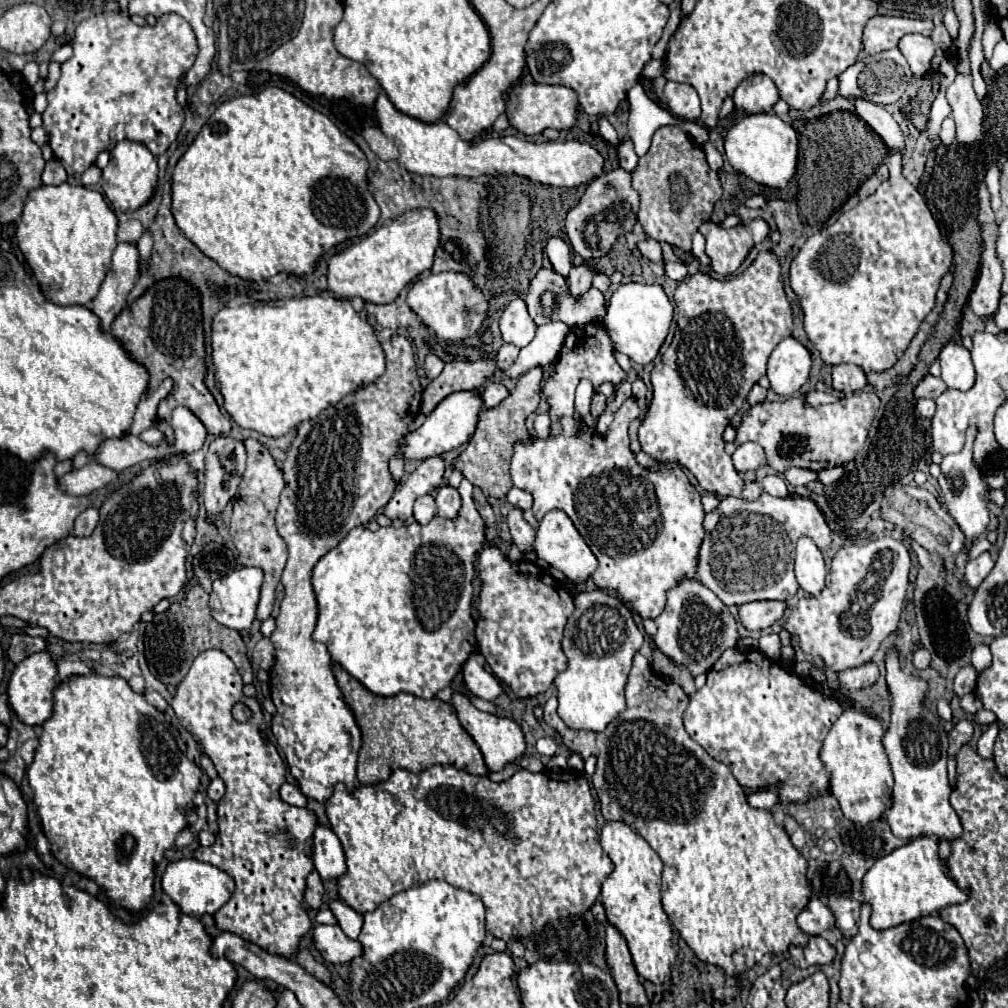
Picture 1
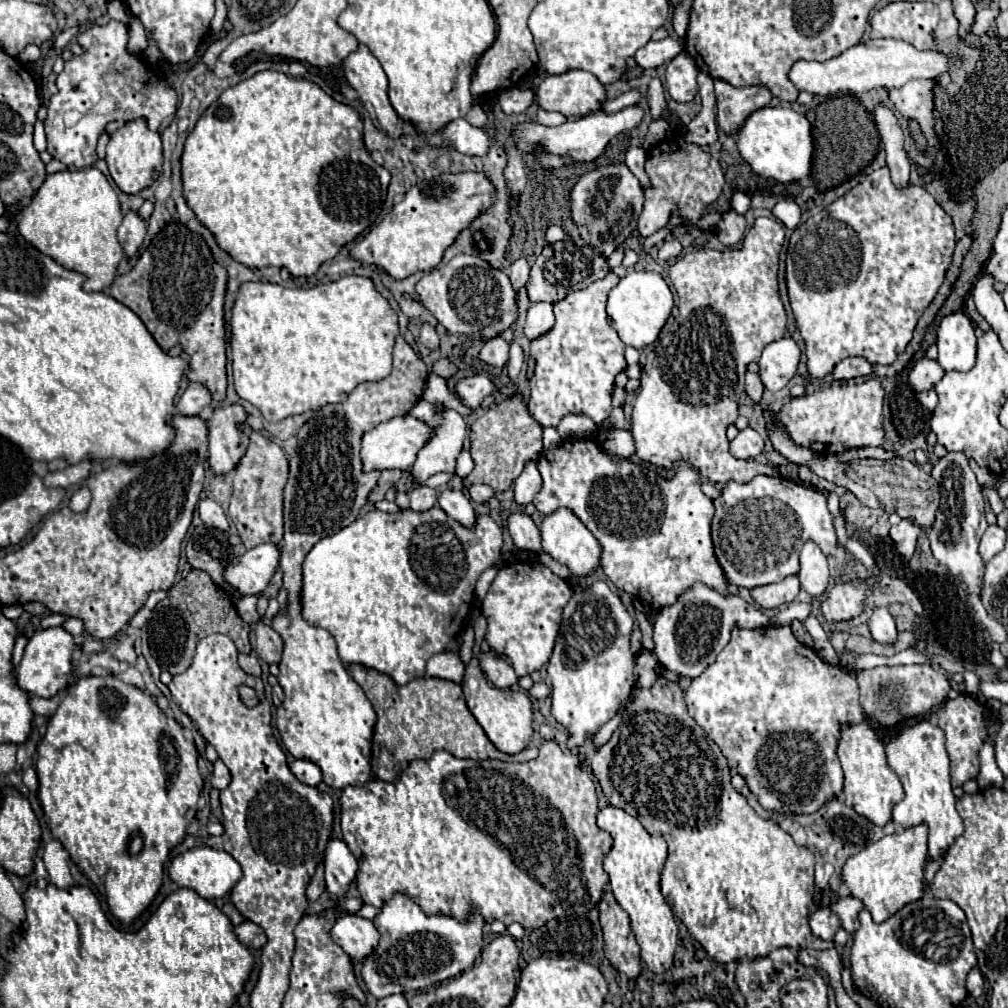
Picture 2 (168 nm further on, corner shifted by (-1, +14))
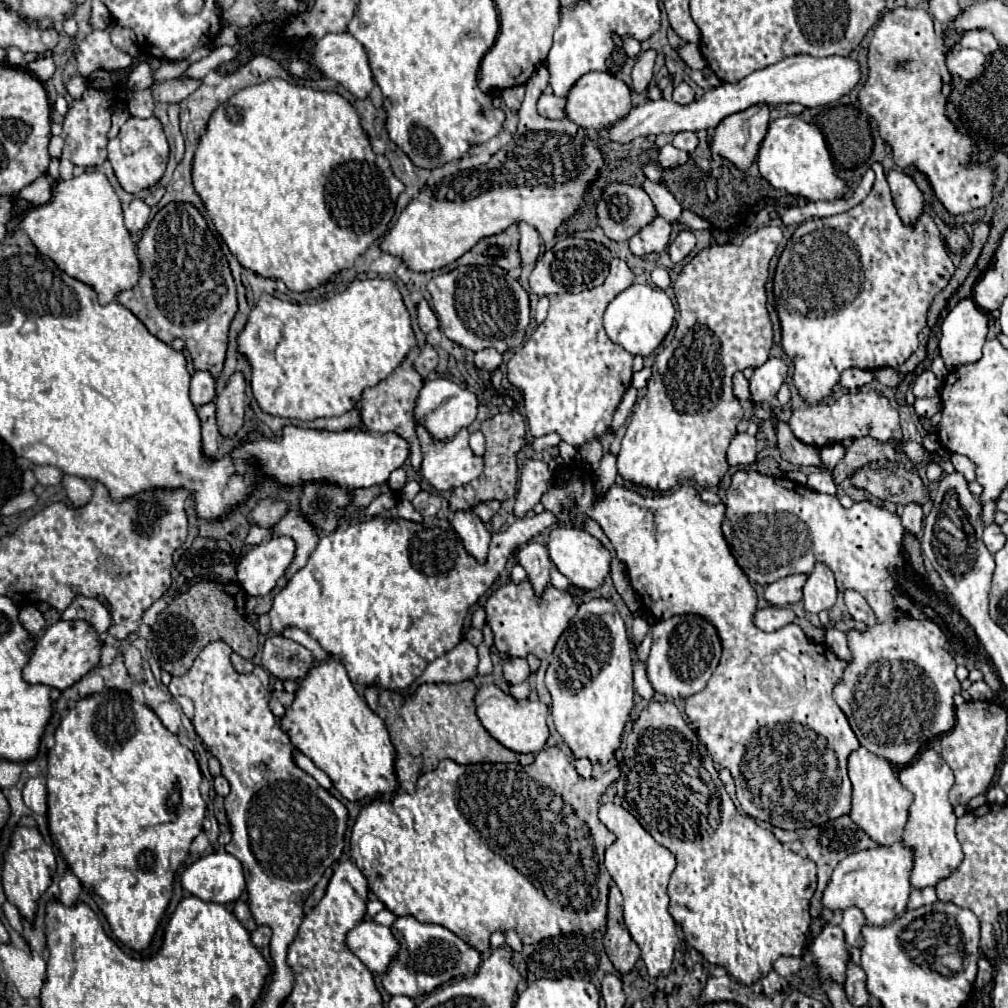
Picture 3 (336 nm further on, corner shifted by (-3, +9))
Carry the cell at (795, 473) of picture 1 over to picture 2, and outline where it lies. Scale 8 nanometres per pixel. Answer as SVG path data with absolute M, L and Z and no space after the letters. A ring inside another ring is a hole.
M754 428L740 430L740 434L730 442L730 454L734 458L744 458L744 460L758 456L762 448L764 448L764 440Z

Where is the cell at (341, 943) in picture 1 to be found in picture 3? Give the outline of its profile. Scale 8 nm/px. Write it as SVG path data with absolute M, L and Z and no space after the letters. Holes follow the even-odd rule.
M374 921L358 923L346 937L348 949L372 971L386 971L394 951L398 951L398 941L394 939L390 927L378 925Z

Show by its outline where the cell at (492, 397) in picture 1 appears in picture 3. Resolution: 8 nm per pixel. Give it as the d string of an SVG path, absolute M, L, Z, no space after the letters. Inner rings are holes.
M448 379L426 381L416 399L416 407L414 407L414 417L438 439L448 439L448 437L456 435L456 431L462 427L468 427L476 419L476 415L478 415L476 395L470 389L458 387L456 383L452 383Z

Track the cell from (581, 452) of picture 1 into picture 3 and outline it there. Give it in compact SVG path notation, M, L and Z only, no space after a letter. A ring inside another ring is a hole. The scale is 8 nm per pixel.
M564 471L562 475L558 475L554 479L554 485L542 495L542 501L546 511L554 513L558 517L558 523L570 527L570 525L578 525L582 527L586 519L594 519L602 531L606 533L606 537L610 539L610 543L614 545L616 549L616 555L618 559L624 563L626 567L626 575L628 575L628 581L632 585L632 589L636 591L636 595L640 597L642 605L648 607L652 611L652 615L656 619L670 619L672 615L682 615L682 613L694 613L694 615L702 615L706 619L710 619L710 623L714 623L714 627L718 627L718 635L722 639L722 659L716 667L716 671L712 673L708 685L704 691L700 693L694 693L686 699L686 715L690 719L690 725L694 727L694 731L698 733L698 737L702 739L702 743L706 745L706 749L710 751L714 763L718 763L720 767L726 767L732 777L734 777L734 783L736 783L736 793L738 793L738 801L742 805L742 809L758 819L758 821L766 821L774 827L780 827L780 829L800 829L800 827L812 827L812 825L822 825L830 819L836 819L840 815L846 815L850 811L850 795L852 795L852 787L850 787L850 779L848 779L848 773L846 773L846 759L850 755L850 751L858 749L860 743L846 719L846 715L842 713L842 709L836 705L834 701L834 687L842 681L842 675L844 675L844 669L846 669L846 663L842 659L838 659L826 645L824 649L820 649L816 643L808 641L804 631L798 627L798 625L786 625L778 631L772 631L772 633L766 633L766 631L760 631L758 627L754 627L752 623L752 617L754 617L754 611L756 611L756 591L752 587L752 583L746 579L746 575L742 573L742 569L738 567L738 563L734 561L734 557L730 555L730 549L728 549L728 543L722 535L722 529L720 529L720 523L724 519L724 503L718 503L718 505L710 505L710 503L704 503L696 491L696 487L692 485L682 485L678 487L676 491L672 493L660 493L660 495L654 495L654 497L644 497L636 491L630 491L622 485L612 485L608 491L604 491L602 495L596 495L596 489L594 489L594 481L582 473L582 477L576 477L572 471ZM564 507L570 507L570 515L566 515L562 509Z

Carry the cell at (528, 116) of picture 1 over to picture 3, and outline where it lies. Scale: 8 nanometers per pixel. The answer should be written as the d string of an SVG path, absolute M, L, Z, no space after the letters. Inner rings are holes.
M586 73L566 93L566 117L584 129L606 127L606 123L614 123L614 119L626 115L630 107L630 89L610 73Z

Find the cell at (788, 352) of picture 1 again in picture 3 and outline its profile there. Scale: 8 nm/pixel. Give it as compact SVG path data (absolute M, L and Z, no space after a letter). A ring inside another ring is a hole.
M768 359L750 379L750 393L754 403L768 403L776 397L788 377L788 363L784 359Z

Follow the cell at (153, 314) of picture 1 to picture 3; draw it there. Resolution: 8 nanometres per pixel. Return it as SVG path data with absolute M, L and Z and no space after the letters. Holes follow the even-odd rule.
M170 203L156 213L156 217L148 223L148 229L142 233L138 243L138 259L140 259L140 279L136 287L120 291L116 301L130 309L146 329L156 335L164 343L172 343L176 337L186 343L186 349L192 355L192 363L196 371L208 371L214 379L222 375L226 345L228 345L228 327L236 313L236 287L234 277L228 269L228 261L222 255L218 239L208 229L206 221L190 203Z

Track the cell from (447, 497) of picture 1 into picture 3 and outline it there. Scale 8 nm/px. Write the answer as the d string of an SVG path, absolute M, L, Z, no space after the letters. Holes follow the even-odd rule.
M456 511L452 517L452 527L456 529L458 537L462 539L466 551L470 551L470 555L476 561L484 563L486 555L488 555L490 531L482 523L482 519L478 515L474 515L472 511Z

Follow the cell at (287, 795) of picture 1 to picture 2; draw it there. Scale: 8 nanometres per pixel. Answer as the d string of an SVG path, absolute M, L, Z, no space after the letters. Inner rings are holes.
M294 760L290 764L290 770L296 774L296 778L308 786L318 786L322 782L322 770L310 762L310 760Z

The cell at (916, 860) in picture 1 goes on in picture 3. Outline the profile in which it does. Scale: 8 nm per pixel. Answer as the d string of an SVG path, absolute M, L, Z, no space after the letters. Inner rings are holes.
M894 843L888 847L852 853L836 865L832 879L824 889L822 903L832 911L858 907L862 909L870 925L882 927L906 911L908 897L912 891L910 885L912 867L914 867L914 851L906 843Z

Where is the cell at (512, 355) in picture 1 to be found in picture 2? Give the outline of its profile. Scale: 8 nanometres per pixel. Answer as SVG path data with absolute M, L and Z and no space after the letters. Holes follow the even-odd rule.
M460 254L448 264L442 264L424 274L416 284L416 292L420 296L420 302L450 334L488 340L478 354L482 362L498 368L508 362L508 342L500 334L518 320L518 294L512 288L508 274L504 276L502 270L492 268L482 258Z

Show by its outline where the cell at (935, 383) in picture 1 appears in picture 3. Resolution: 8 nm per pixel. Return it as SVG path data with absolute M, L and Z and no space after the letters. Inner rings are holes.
M930 369L922 371L912 385L912 393L914 393L914 397L934 397L934 395L938 395L940 393L938 377Z

